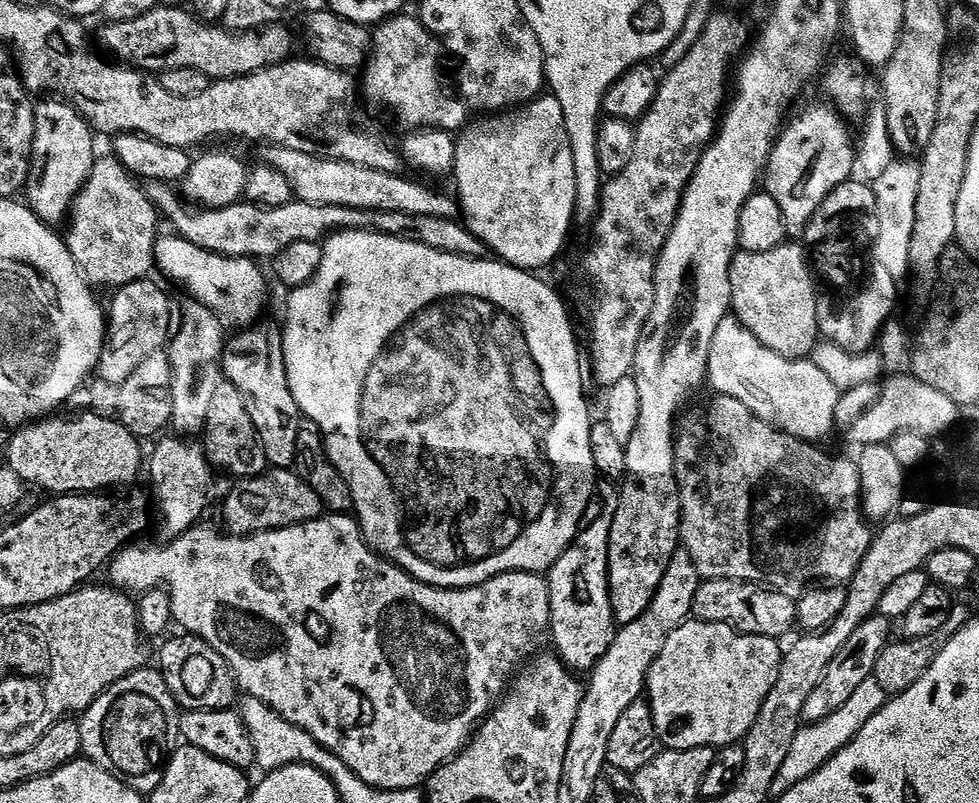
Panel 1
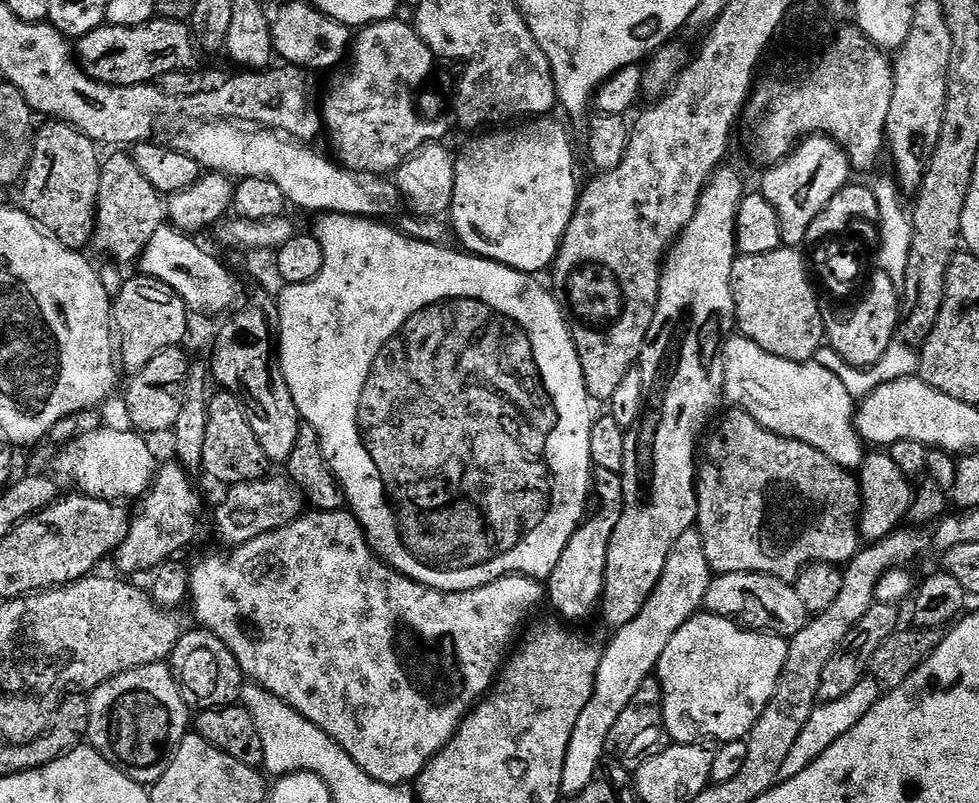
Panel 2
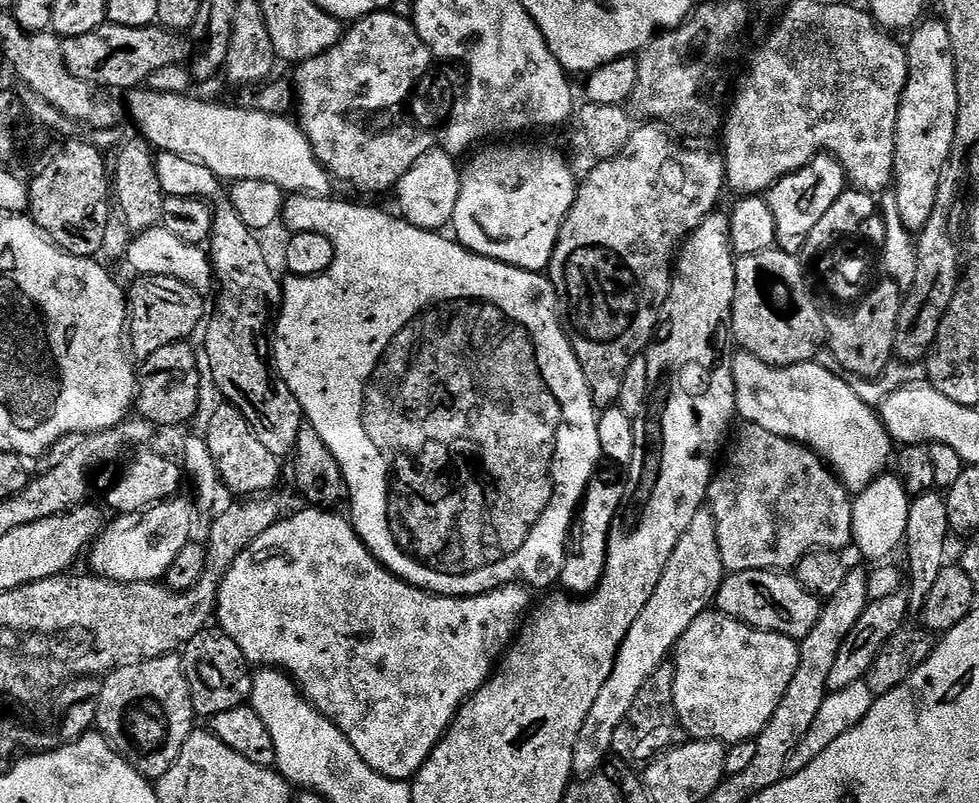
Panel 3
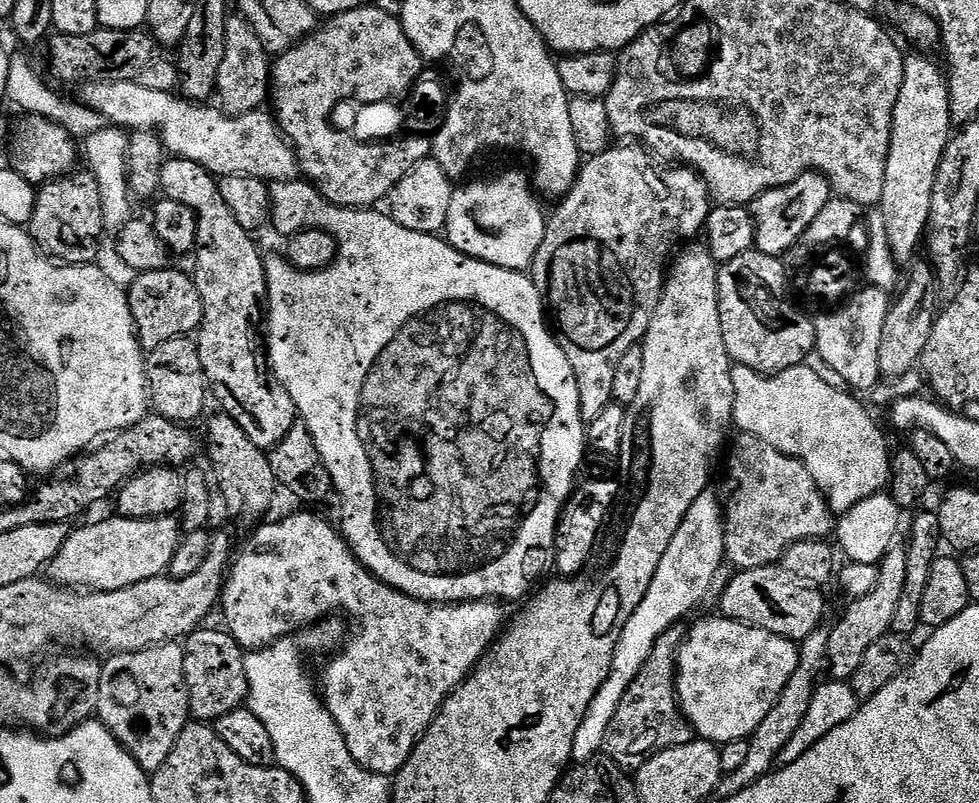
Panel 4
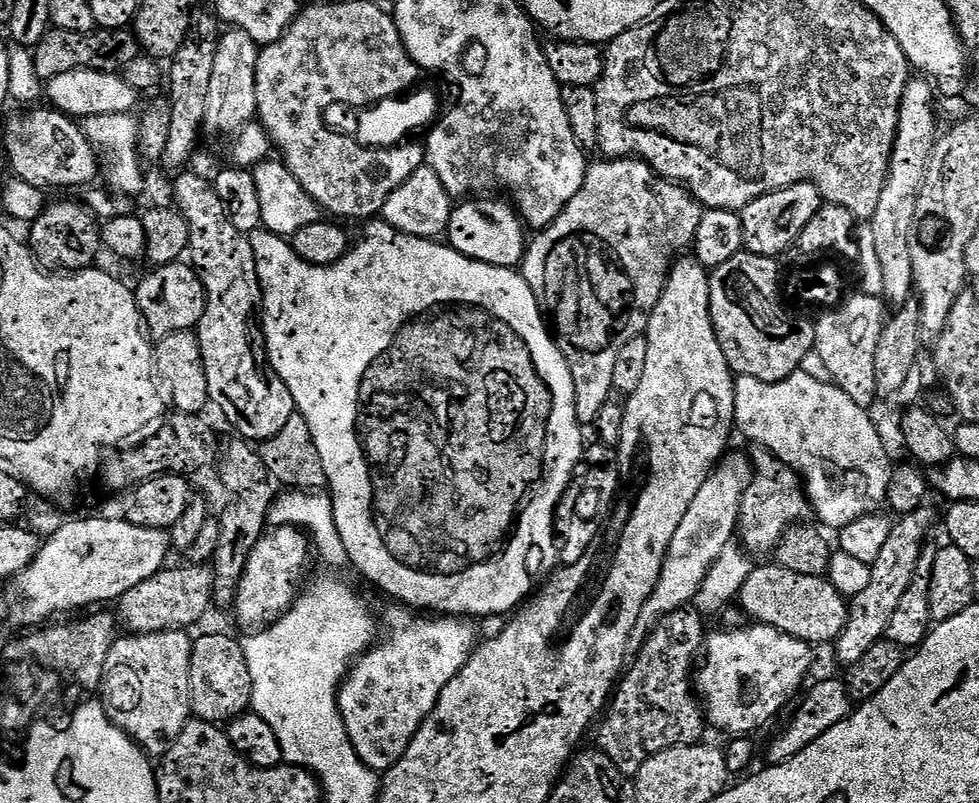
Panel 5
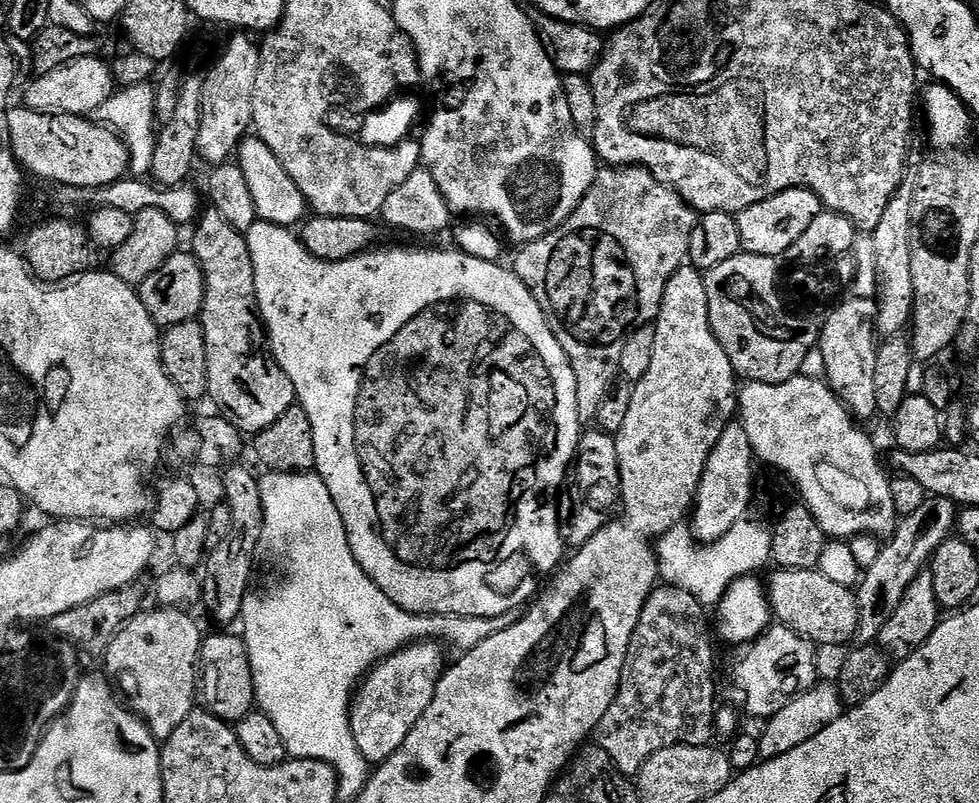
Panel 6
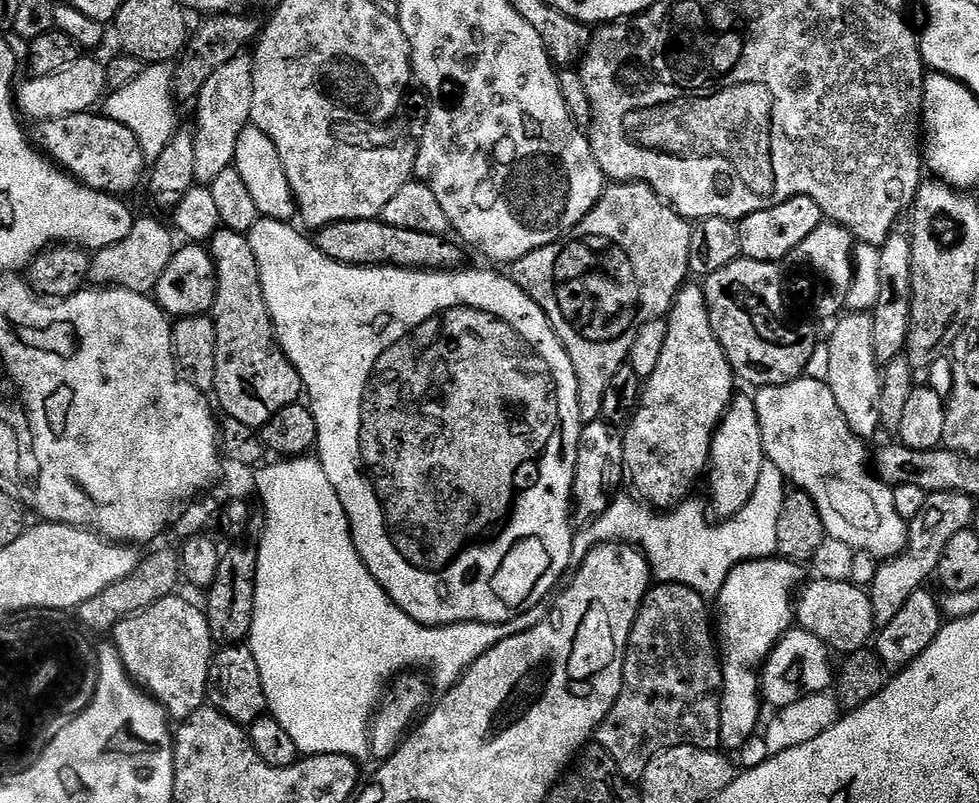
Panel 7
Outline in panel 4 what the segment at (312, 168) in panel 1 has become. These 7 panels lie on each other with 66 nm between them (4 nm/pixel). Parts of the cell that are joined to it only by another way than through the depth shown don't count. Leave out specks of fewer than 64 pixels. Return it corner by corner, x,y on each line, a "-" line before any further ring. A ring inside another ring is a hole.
103,80
84,84
82,91
82,103
104,115
109,125
136,134
156,133
173,157
198,162
217,178
256,176
265,182
297,179
298,161
293,145
280,131
271,111
257,110
229,116
219,107
208,108
212,106
204,102
185,100
162,90
146,90
146,86
136,80

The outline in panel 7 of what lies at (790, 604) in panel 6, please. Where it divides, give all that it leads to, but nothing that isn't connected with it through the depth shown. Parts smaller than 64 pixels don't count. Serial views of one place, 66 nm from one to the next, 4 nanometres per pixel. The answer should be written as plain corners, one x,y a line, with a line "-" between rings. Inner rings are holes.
812,578
799,589
794,604
794,620
799,627
813,632
833,653
847,654
869,647
878,625
872,609
872,597
863,587
843,580
830,582

